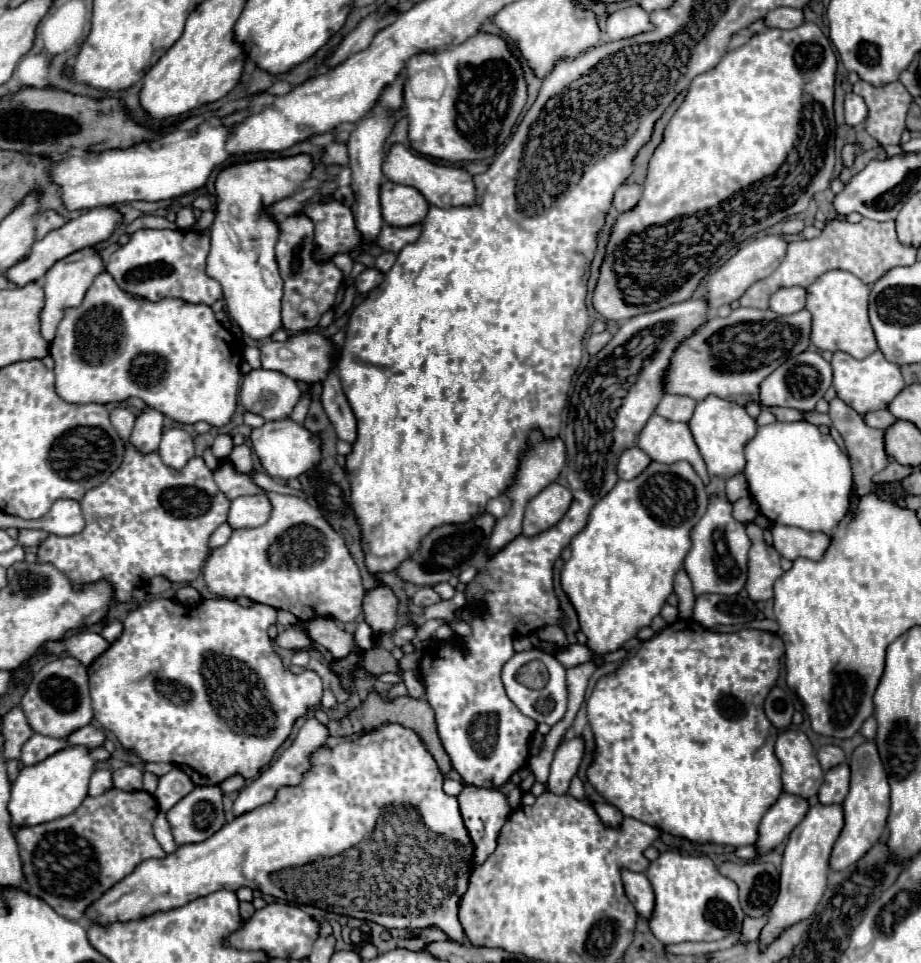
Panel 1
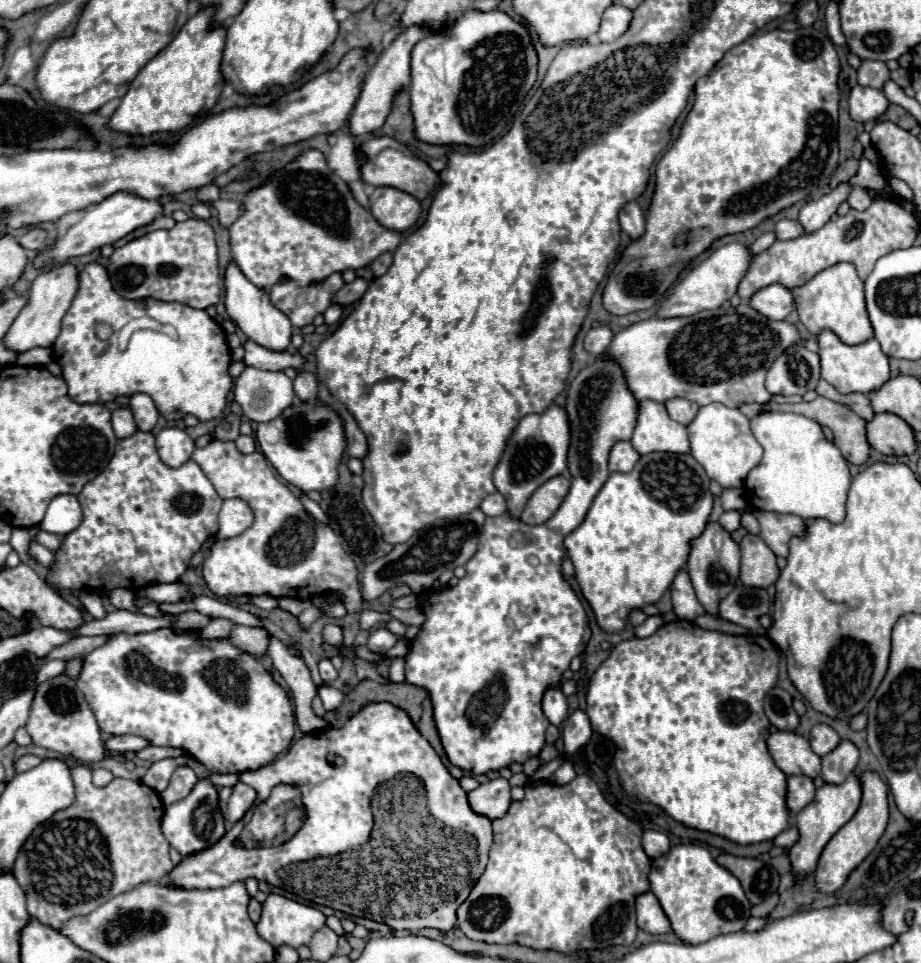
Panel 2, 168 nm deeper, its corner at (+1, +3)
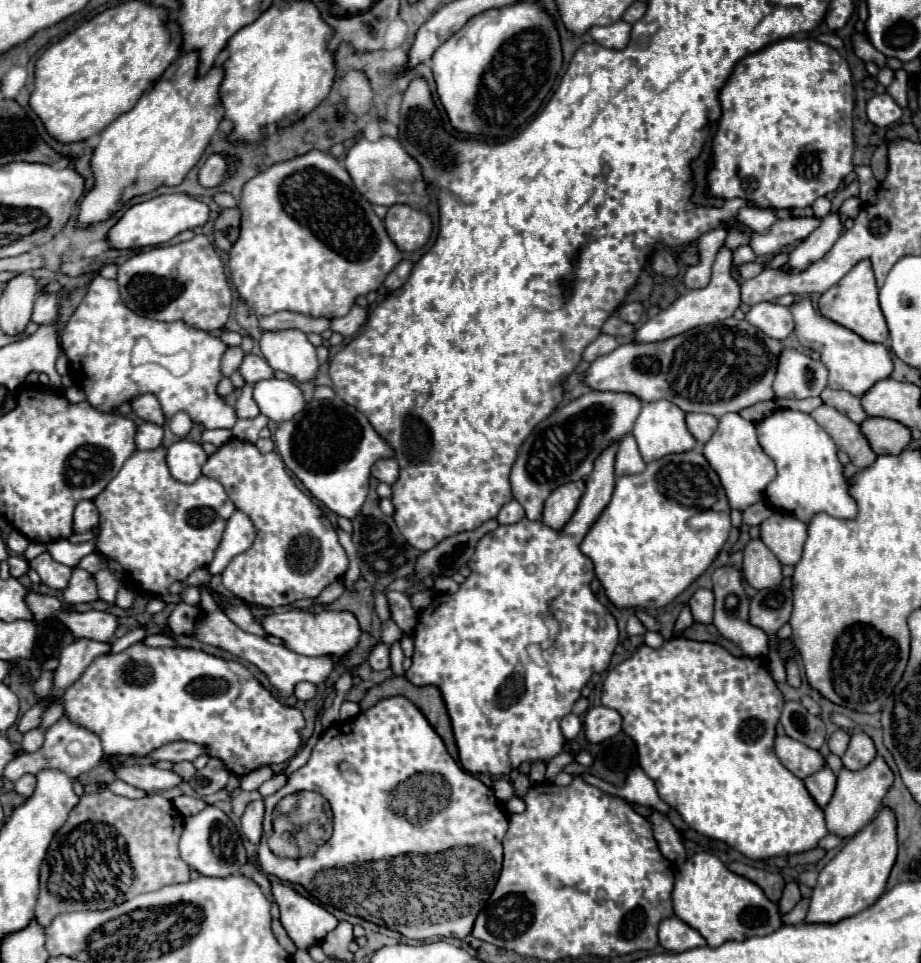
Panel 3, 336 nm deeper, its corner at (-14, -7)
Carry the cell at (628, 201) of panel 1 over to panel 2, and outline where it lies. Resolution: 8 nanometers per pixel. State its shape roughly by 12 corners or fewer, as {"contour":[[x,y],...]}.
{"contour":[[636,201],[620,211],[622,231],[630,239],[640,239],[646,219]]}

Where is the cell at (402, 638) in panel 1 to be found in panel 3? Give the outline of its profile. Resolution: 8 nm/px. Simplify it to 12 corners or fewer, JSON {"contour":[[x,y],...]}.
{"contour":[[377,643],[369,655],[369,665],[383,671],[391,665],[391,645]]}

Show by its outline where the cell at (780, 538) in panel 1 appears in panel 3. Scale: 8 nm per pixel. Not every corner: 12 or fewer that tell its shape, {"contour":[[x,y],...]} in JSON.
{"contour":[[773,513],[761,523],[761,541],[783,565],[795,565],[807,525]]}

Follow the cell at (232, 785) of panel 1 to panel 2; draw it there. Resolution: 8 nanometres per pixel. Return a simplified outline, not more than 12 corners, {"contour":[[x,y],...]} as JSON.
{"contour":[[364,705],[240,781],[300,787],[280,847],[220,845],[186,889],[254,877],[346,915],[450,931],[488,863],[408,713]]}

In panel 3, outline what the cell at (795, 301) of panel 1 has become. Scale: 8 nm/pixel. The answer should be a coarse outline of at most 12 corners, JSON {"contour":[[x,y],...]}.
{"contour":[[771,301],[745,315],[765,335],[785,339],[795,329],[791,309]]}

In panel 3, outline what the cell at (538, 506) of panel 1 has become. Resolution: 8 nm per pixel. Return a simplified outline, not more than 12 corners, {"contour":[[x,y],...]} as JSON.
{"contour":[[583,481],[557,487],[545,501],[541,521],[561,529],[583,493]]}

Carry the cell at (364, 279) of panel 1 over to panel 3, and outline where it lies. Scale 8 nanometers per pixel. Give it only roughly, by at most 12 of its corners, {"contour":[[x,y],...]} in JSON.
{"contour":[[353,305],[331,321],[331,331],[355,335],[367,321],[367,309]]}

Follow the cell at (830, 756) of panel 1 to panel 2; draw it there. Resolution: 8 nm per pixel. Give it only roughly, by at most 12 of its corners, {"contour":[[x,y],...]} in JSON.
{"contour":[[824,723],[810,731],[812,751],[820,757],[840,743],[838,733]]}

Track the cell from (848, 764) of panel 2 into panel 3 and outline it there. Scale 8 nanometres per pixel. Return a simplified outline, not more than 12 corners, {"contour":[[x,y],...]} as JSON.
{"contour":[[853,733],[841,757],[843,767],[859,771],[875,759],[869,735]]}

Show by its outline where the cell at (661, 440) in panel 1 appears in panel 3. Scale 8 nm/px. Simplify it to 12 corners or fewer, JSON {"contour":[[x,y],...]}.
{"contour":[[643,405],[631,433],[645,463],[697,449],[685,413]]}

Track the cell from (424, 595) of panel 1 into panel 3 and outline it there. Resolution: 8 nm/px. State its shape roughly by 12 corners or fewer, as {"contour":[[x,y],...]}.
{"contour":[[389,591],[393,621],[409,635],[417,625],[417,611],[409,595]]}

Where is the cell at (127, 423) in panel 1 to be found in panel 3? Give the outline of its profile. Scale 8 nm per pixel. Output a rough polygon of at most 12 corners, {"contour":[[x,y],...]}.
{"contour":[[141,423],[135,433],[137,449],[157,449],[163,427]]}

